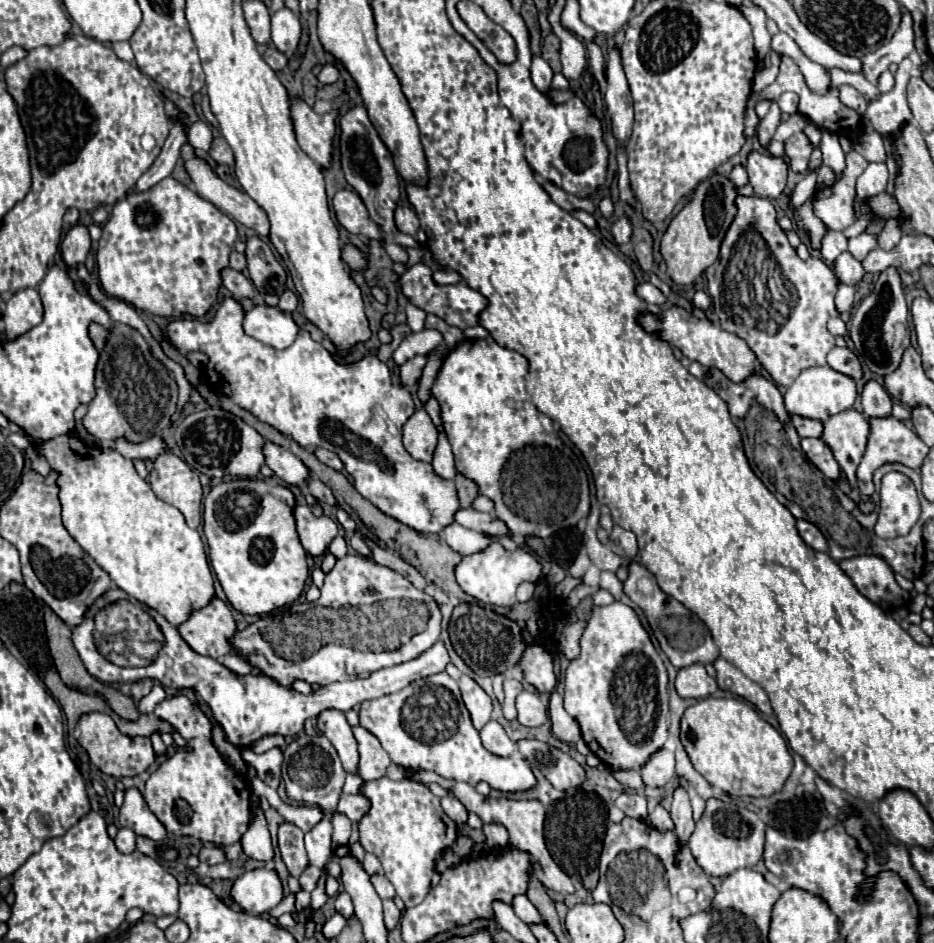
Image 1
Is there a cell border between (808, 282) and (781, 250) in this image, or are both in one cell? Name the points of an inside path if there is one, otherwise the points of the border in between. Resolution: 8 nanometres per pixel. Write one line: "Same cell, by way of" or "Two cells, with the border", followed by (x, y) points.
Same cell, by way of (809, 280)

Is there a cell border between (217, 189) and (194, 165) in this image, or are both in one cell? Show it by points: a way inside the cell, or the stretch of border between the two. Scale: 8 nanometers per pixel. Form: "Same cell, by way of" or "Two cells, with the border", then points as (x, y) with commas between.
Same cell, by way of (205, 180)

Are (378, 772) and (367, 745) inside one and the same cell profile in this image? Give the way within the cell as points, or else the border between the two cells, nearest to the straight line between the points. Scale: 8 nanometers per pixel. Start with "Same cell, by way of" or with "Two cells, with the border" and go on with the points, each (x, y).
Same cell, by way of (374, 773)

